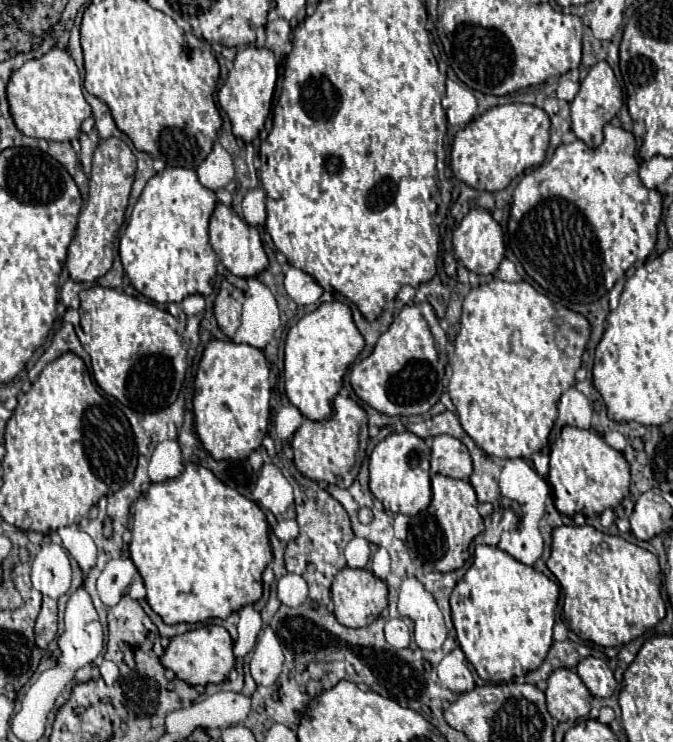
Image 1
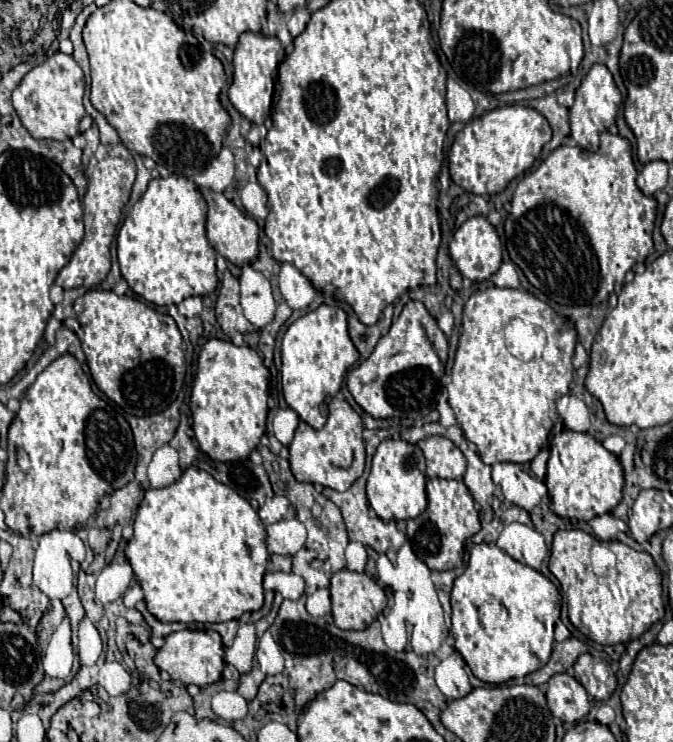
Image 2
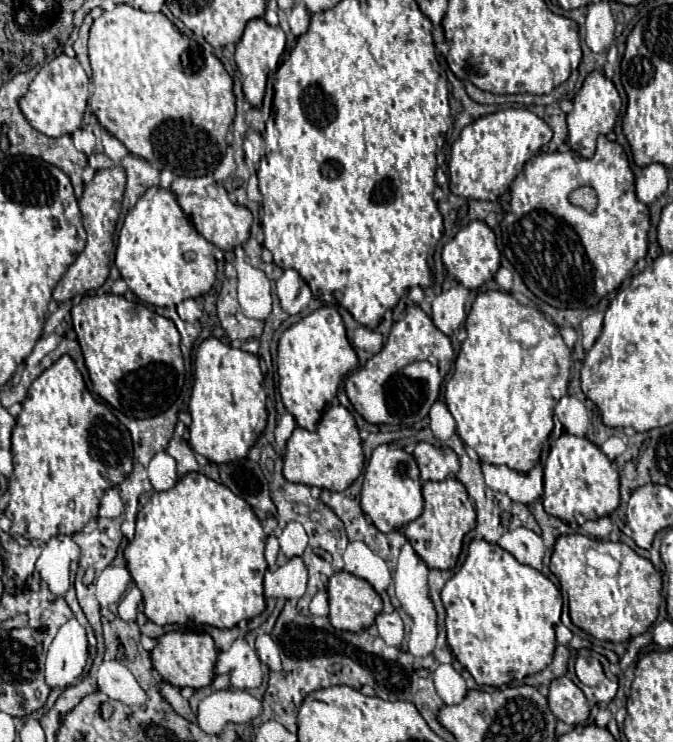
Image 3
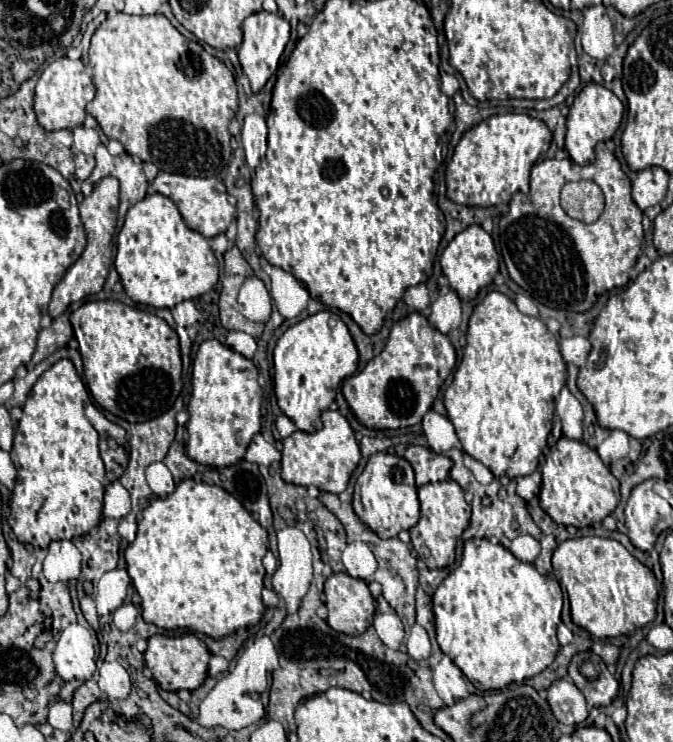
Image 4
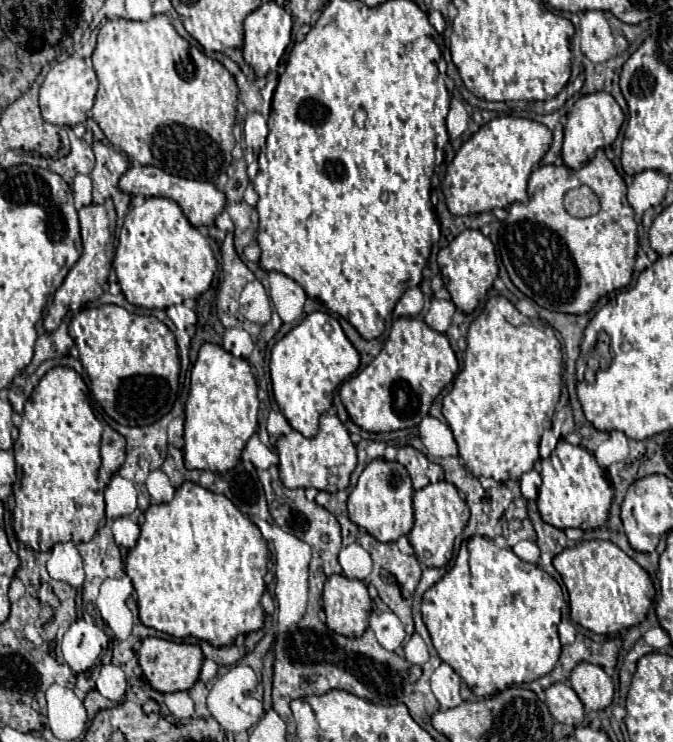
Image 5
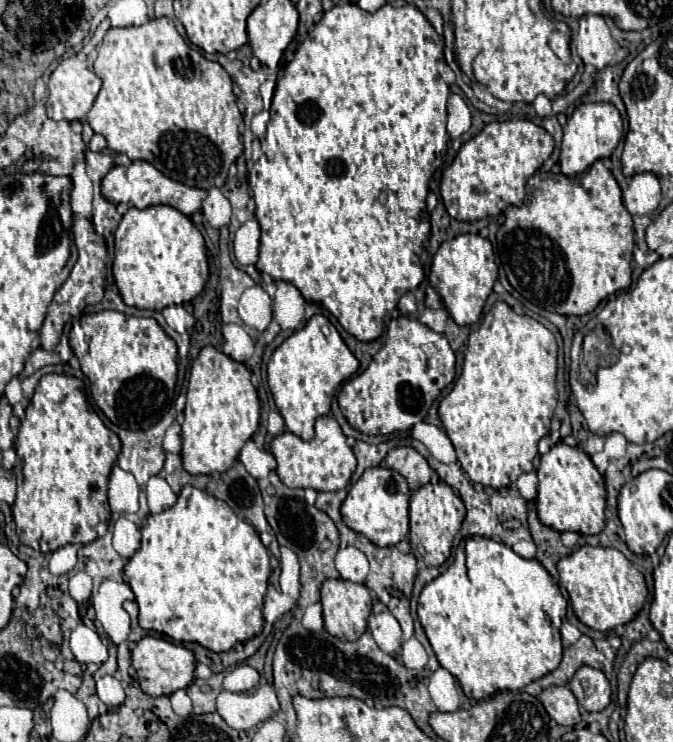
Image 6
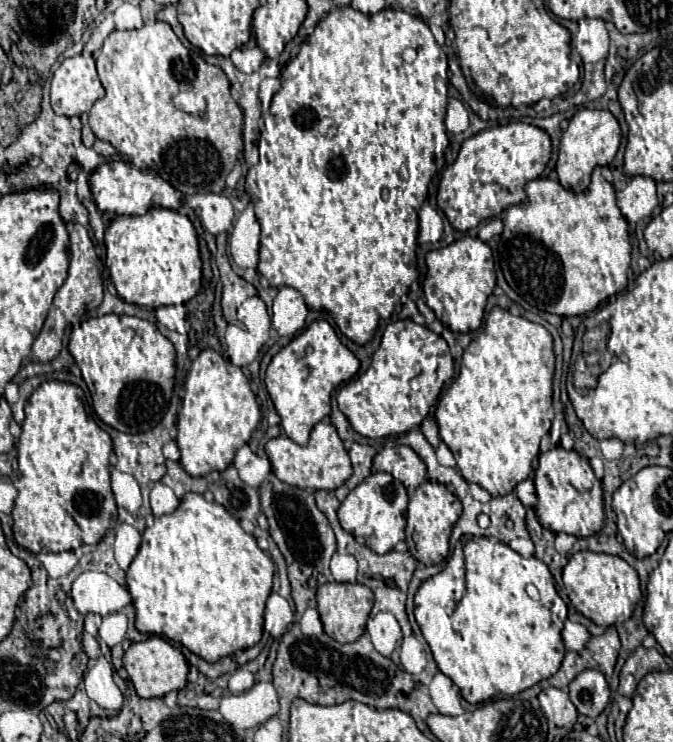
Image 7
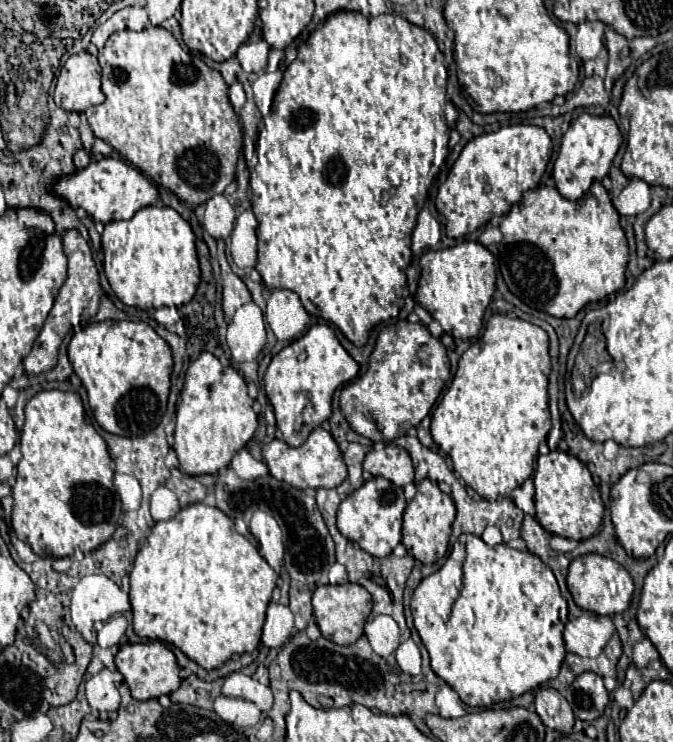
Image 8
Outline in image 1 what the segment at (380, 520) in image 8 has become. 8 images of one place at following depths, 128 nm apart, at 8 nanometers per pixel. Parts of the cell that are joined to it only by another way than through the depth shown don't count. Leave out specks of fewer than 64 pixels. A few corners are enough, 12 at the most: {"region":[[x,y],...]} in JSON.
{"region":[[412,432],[370,456],[370,492],[392,514],[430,504],[430,448]]}

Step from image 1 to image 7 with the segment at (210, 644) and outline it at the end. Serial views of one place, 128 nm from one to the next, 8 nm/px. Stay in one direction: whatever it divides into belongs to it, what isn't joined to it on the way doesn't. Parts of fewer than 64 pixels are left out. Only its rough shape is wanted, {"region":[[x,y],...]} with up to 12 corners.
{"region":[[160,636],[132,642],[124,668],[140,698],[186,686],[182,652]]}

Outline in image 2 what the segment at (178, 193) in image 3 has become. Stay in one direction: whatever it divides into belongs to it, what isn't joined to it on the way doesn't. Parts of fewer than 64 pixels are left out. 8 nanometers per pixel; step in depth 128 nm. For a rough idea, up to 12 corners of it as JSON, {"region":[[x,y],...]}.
{"region":[[222,192],[208,204],[210,246],[240,266],[258,256],[258,224]]}

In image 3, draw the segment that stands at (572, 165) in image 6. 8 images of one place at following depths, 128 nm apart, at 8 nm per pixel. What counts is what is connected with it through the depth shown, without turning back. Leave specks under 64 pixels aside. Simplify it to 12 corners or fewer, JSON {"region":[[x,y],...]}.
{"region":[[600,72],[588,74],[568,114],[568,146],[592,158],[612,132],[620,96]]}

